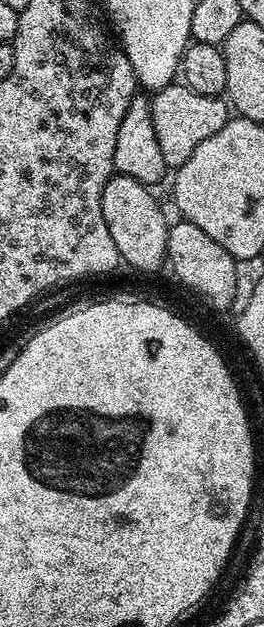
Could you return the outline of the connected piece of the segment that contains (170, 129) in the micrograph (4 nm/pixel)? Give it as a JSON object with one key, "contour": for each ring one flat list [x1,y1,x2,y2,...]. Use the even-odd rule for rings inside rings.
{"contour":[[174,81,165,87,156,88,149,99,149,108,151,109,151,121,155,125,155,137,159,141,159,149,163,149,163,161,169,169,184,165,187,157,191,157,191,153,195,153,195,149,203,145,207,137,213,137,215,133,219,133,219,129,223,129,223,125,231,118,230,104,224,98,203,97,203,93,195,93,181,81]]}

